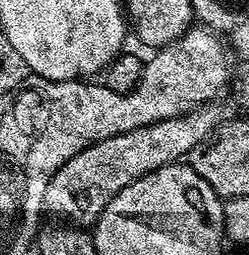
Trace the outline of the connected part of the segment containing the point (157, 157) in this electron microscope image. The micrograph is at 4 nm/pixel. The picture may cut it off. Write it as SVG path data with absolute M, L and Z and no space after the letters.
M209 103L181 117L162 119L158 123L126 131L126 135L102 139L78 151L78 155L74 155L74 159L70 159L50 179L50 187L46 187L45 210L49 214L61 213L64 216L61 218L70 219L71 224L77 227L95 226L106 203L110 203L122 187L134 183L134 179L142 179L142 175L150 171L158 171L158 167L175 165L187 158L189 151L198 147L208 133L213 133L225 117L220 103Z

